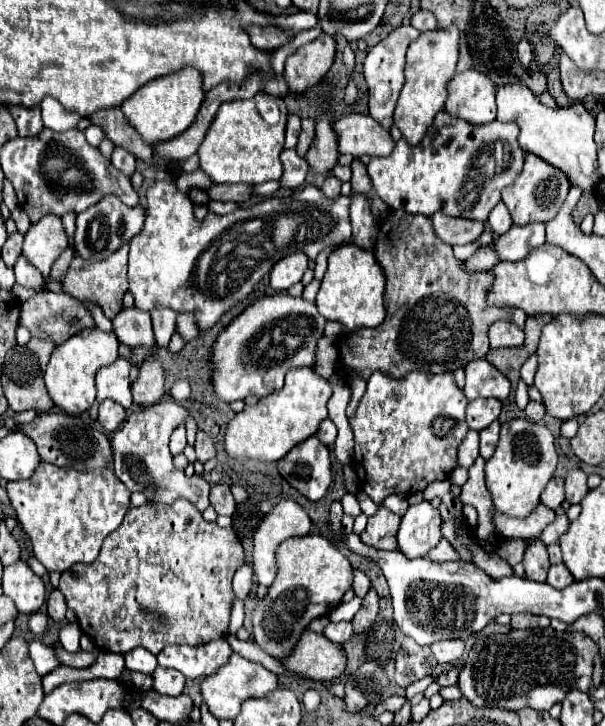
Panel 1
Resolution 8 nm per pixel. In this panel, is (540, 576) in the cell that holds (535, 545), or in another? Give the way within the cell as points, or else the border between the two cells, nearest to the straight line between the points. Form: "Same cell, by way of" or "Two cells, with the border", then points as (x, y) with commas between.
Same cell, by way of (534, 561)

